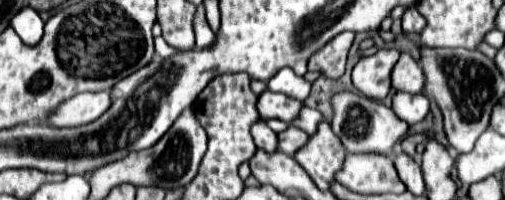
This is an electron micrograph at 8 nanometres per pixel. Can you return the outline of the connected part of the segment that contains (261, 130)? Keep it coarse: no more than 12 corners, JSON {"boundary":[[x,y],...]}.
{"boundary":[[265,120],[251,126],[253,142],[265,152],[277,150],[277,134]]}

